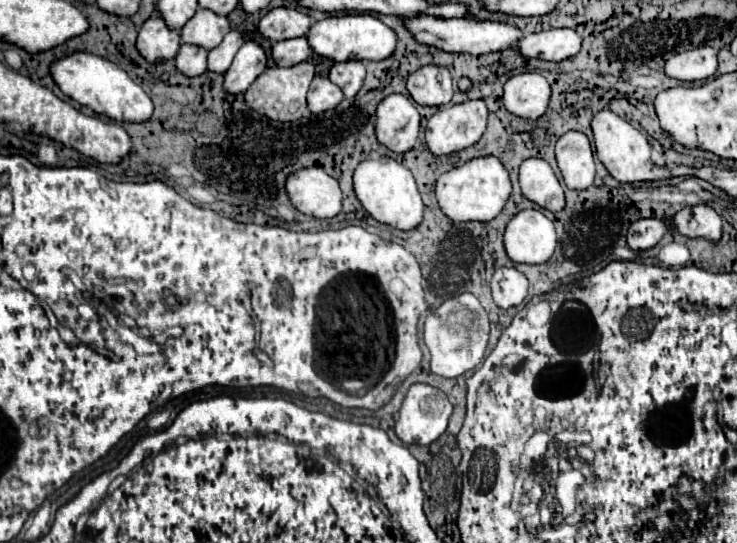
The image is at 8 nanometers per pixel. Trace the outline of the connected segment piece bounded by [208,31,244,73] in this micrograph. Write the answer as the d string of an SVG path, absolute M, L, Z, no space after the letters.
M230 31L224 37L224 41L208 53L208 69L216 71L216 73L224 73L232 65L232 59L238 53L238 49L242 47L242 43L244 43L244 39L242 39L240 31Z

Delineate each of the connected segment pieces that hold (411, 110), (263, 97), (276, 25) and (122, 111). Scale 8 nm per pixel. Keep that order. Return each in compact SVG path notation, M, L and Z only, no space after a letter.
M388 95L376 109L376 137L394 153L410 151L420 133L420 113L404 95Z
M308 61L288 67L288 69L274 65L274 67L264 69L264 73L246 89L244 97L246 97L248 107L258 111L260 115L266 115L276 121L296 121L310 115L306 107L306 93L312 79L314 79L314 65Z
M278 7L278 9L270 9L260 19L258 29L270 41L282 41L292 37L304 37L310 31L310 27L312 27L312 19L304 11L292 7Z
M76 51L72 55L54 61L50 67L50 75L64 95L68 95L70 99L74 99L84 107L90 107L98 115L106 115L114 121L134 121L134 123L148 121L152 117L154 107L150 97L126 75L126 71L122 71L116 63L104 57Z

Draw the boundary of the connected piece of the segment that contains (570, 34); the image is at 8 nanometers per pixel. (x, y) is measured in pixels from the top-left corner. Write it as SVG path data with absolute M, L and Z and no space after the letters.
M548 29L530 33L516 45L522 55L544 61L564 61L582 49L582 37L572 29Z

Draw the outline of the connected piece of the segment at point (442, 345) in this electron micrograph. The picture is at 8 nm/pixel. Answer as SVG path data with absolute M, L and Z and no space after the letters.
M462 293L454 299L444 301L436 311L426 317L424 323L424 343L432 355L430 369L440 377L460 377L466 371L472 371L484 359L488 345L490 321L480 305L480 301L472 293Z

